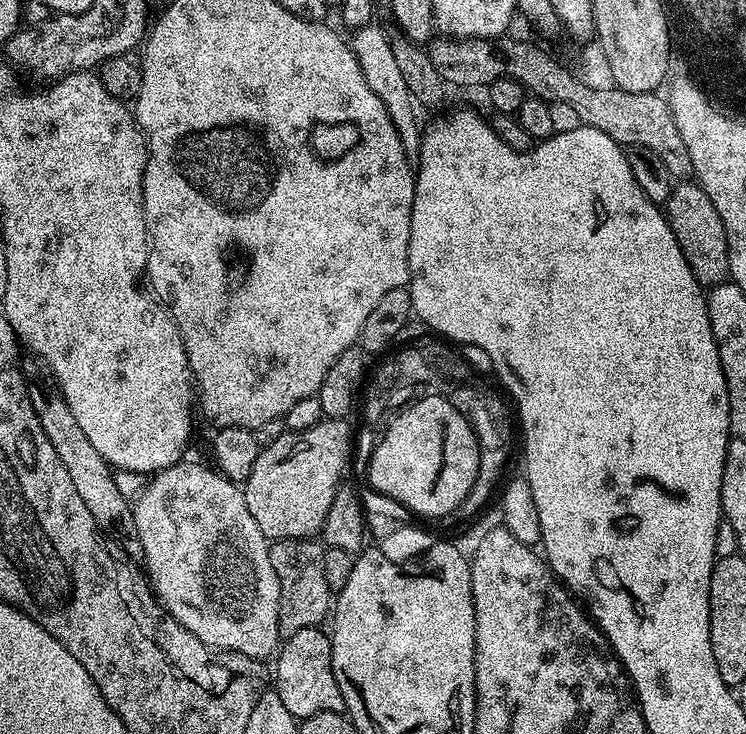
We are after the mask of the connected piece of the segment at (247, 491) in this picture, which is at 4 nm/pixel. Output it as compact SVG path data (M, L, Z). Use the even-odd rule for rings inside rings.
M347 419L318 422L318 426L310 426L310 430L301 432L285 431L282 438L276 439L274 446L260 449L258 462L254 462L254 470L250 470L250 478L242 487L246 506L250 506L250 515L258 522L258 530L269 542L277 540L307 540L315 537L326 522L326 514L330 510L330 502L334 502L334 494L341 487L344 471L350 468L353 458L354 428L348 425Z

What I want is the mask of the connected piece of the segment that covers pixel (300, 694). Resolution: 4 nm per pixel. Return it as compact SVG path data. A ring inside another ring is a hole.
M323 627L298 630L298 634L287 637L275 653L275 660L274 691L278 698L282 698L286 710L290 710L292 716L307 718L323 712L345 711L342 690L338 690L338 678L334 678L332 642Z

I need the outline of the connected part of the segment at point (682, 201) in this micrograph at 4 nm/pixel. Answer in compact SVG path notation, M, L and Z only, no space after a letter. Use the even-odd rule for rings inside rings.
M677 183L666 201L666 215L670 230L674 230L674 238L678 238L678 246L682 246L682 254L686 254L686 262L690 270L694 270L694 278L698 278L700 285L711 290L715 284L725 283L729 279L726 226L722 226L714 202L710 202L699 184Z

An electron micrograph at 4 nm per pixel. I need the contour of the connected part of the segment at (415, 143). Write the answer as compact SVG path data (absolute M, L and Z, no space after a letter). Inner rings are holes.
M377 26L355 29L350 43L352 53L358 58L358 66L362 66L362 78L366 78L370 90L382 98L382 106L386 106L386 114L390 114L390 122L394 130L398 130L398 138L402 138L402 146L410 158L419 157L420 142L422 139L422 127L416 121L417 105L412 99L410 90L406 86L406 78L402 78L402 69L398 66L398 61L394 59L394 50L389 33L384 33Z

